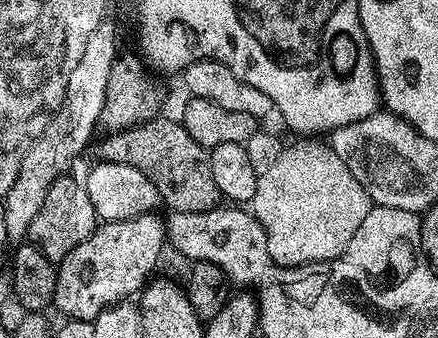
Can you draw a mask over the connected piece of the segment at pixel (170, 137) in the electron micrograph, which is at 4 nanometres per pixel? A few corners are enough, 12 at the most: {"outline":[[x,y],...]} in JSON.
{"outline":[[158,116],[105,136],[100,157],[131,164],[169,210],[223,199],[209,151]]}

